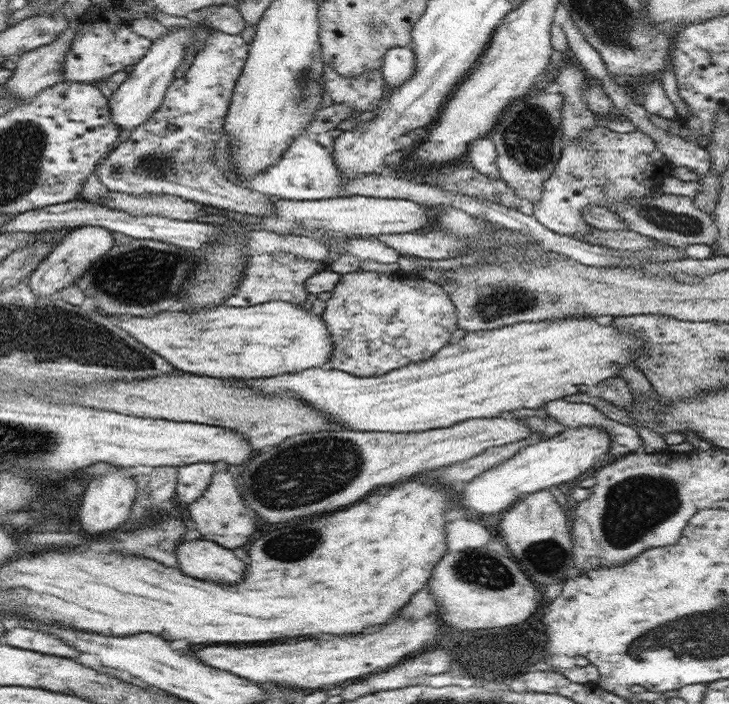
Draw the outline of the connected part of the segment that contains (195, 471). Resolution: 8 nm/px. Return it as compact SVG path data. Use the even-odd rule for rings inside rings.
M198 462L178 467L175 500L184 504L192 504L194 500L198 500L212 483L215 472L214 462Z

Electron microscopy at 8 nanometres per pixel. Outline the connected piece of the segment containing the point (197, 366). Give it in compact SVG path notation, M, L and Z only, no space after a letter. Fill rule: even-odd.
M282 300L252 308L218 306L196 314L174 312L156 318L122 318L118 325L172 366L214 378L268 378L312 366L324 368L329 366L334 350L322 316Z

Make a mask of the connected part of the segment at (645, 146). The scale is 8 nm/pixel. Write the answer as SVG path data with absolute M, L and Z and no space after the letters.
M604 118L600 126L582 132L578 140L572 140L572 144L564 146L550 178L542 186L540 202L533 204L533 216L555 233L574 236L582 240L586 233L594 229L582 219L582 209L586 205L602 205L608 208L610 203L628 201L628 197L646 197L652 194L654 188L659 188L663 180L671 174L672 166L668 159L656 148L654 140L648 134L638 130L628 133L614 132L608 128L606 118Z

